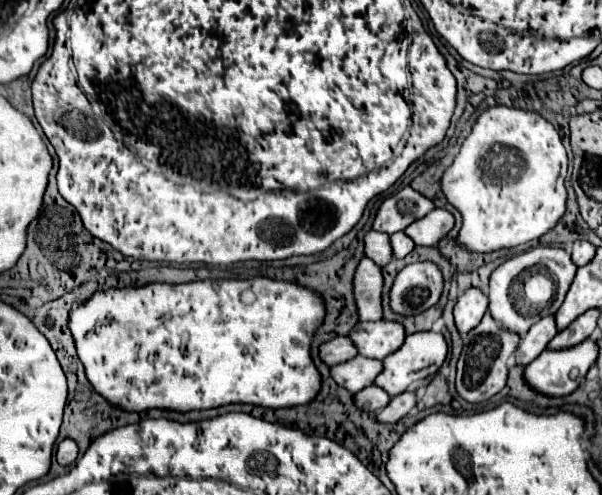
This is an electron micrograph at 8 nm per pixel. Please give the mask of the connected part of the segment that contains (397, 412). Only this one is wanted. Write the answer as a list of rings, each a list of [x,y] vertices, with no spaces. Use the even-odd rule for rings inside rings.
[[[404,392],[404,394],[398,394],[390,400],[390,404],[378,414],[378,420],[380,422],[398,422],[400,418],[404,418],[418,402],[418,396],[416,392]]]

